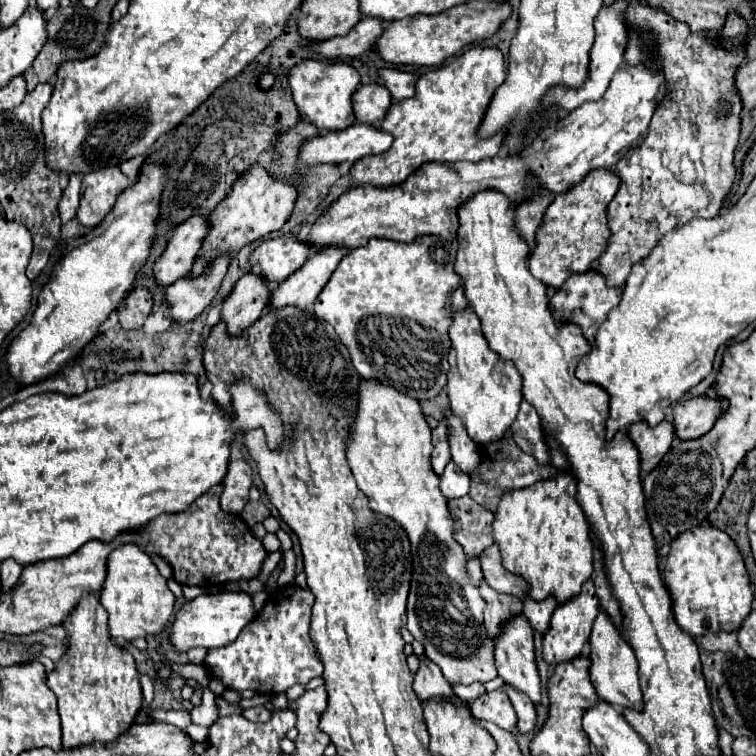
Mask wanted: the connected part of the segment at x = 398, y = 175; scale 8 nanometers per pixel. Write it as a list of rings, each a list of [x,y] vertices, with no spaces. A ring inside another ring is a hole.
[[[470,48],[450,64],[426,72],[416,82],[416,94],[410,100],[390,106],[382,130],[394,136],[390,150],[360,158],[352,168],[354,186],[394,186],[404,182],[422,164],[428,162],[480,162],[494,158],[504,142],[504,134],[480,138],[478,128],[490,106],[494,90],[506,80],[504,54],[498,48]]]

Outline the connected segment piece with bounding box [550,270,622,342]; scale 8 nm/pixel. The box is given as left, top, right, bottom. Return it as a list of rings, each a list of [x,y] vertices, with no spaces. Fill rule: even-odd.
[[[588,270],[584,274],[576,274],[576,276],[568,278],[568,282],[550,298],[550,308],[554,312],[554,320],[558,326],[576,324],[576,326],[580,326],[584,338],[588,342],[592,342],[598,326],[606,320],[608,312],[618,306],[620,292],[622,292],[622,288],[608,288],[602,274],[598,274],[596,270]]]

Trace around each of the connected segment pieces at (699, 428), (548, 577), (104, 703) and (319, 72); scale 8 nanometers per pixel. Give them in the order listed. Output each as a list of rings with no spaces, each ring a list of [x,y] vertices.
[[[690,398],[674,404],[672,412],[672,424],[674,424],[674,434],[680,440],[694,440],[702,434],[706,434],[716,418],[724,412],[726,402],[720,402],[718,398]]]
[[[560,472],[548,482],[536,482],[536,486],[504,494],[492,522],[492,536],[502,552],[504,568],[522,576],[530,584],[528,596],[532,600],[540,602],[552,596],[558,604],[564,604],[576,598],[582,584],[592,576],[592,542],[588,542],[588,522],[580,504],[576,502],[576,478],[568,472]]]
[[[88,594],[88,596],[84,596],[82,600],[80,600],[80,604],[76,604],[76,608],[72,610],[72,614],[64,620],[64,624],[62,624],[62,628],[66,630],[66,646],[68,646],[68,650],[66,650],[66,654],[60,658],[60,660],[56,660],[54,662],[54,670],[50,672],[50,674],[46,674],[46,684],[48,684],[48,688],[52,688],[52,692],[56,694],[56,698],[58,698],[58,710],[60,710],[60,718],[62,718],[62,748],[74,748],[74,746],[82,746],[82,744],[90,744],[90,742],[94,742],[94,738],[98,738],[100,742],[114,742],[114,738],[118,738],[124,730],[128,730],[130,726],[132,726],[132,722],[134,722],[134,718],[136,718],[136,714],[138,714],[138,710],[140,710],[140,706],[142,706],[142,690],[140,690],[140,674],[138,674],[138,670],[136,670],[136,664],[134,664],[134,658],[132,658],[132,654],[126,650],[126,648],[120,648],[118,644],[114,644],[112,642],[112,638],[110,638],[110,634],[108,634],[108,624],[106,624],[106,618],[108,618],[108,612],[104,610],[104,606],[100,604],[100,600],[96,598],[96,596],[92,596],[92,594]]]
[[[304,60],[290,70],[288,80],[298,110],[306,114],[308,122],[318,130],[344,130],[356,122],[356,116],[352,114],[352,94],[360,84],[360,76],[352,66],[344,62]]]

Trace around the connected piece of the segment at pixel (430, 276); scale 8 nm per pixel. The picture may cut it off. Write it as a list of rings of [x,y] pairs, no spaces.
[[[420,236],[412,244],[372,238],[366,246],[354,248],[342,258],[336,272],[316,298],[314,314],[334,326],[360,376],[394,386],[398,392],[410,394],[416,400],[430,400],[444,390],[448,374],[446,358],[450,350],[450,296],[460,286],[460,276],[454,270],[456,250],[456,242],[436,236]]]

